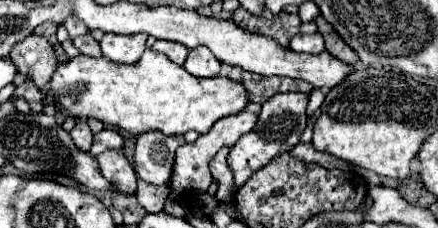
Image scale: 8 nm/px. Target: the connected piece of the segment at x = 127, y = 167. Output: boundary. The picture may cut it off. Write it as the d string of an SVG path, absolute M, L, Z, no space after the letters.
M106 150L98 158L104 178L114 182L122 194L132 194L136 190L136 174L122 150Z

